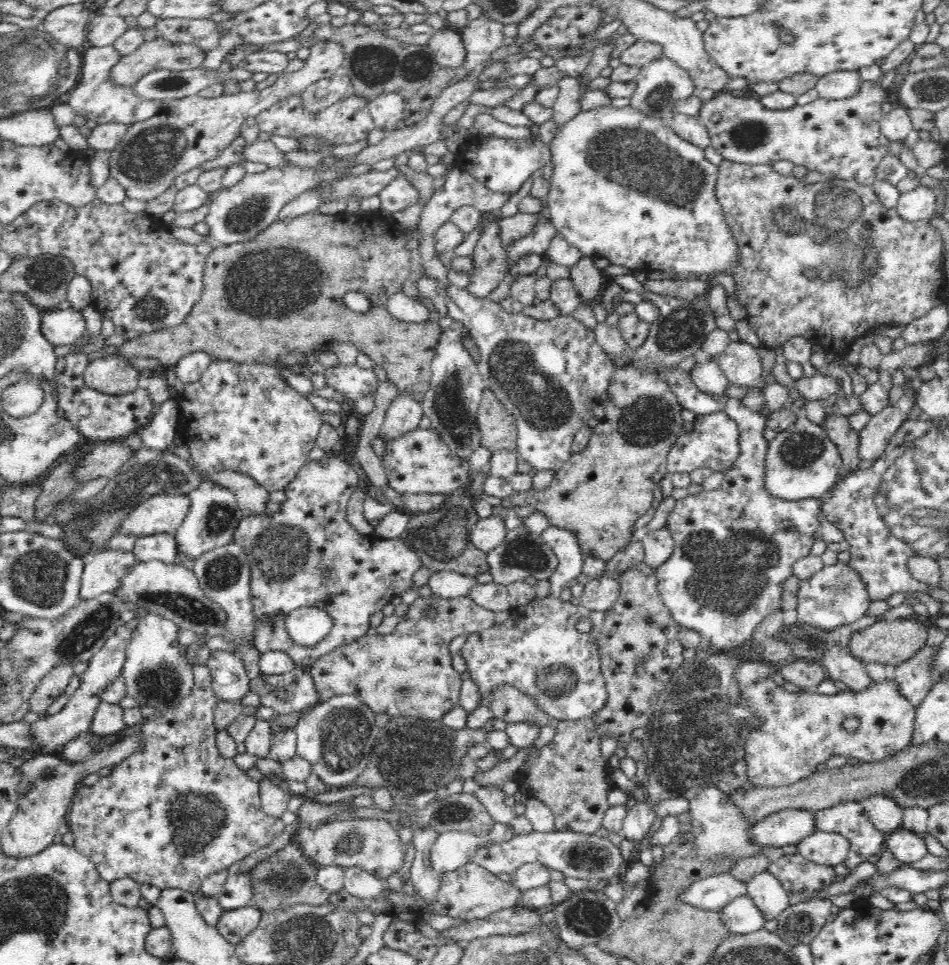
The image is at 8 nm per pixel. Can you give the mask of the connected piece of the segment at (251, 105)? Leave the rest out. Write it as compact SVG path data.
M333 38L317 40L311 50L304 68L281 74L272 86L261 91L239 91L215 98L200 95L179 98L152 118L129 125L123 139L111 150L108 162L110 176L120 183L126 197L132 200L147 204L158 198L162 192L174 187L179 174L218 158L236 137L242 137L241 126L248 117L256 117L288 94L302 94L311 84L342 71L345 55Z

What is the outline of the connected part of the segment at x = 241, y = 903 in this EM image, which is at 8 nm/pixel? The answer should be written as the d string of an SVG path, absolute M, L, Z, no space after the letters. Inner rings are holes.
M230 872L222 890L216 895L225 911L244 908L252 904L251 872Z

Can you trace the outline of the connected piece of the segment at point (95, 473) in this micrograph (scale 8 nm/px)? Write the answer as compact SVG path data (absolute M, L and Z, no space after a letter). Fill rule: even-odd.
M125 440L97 442L75 470L75 476L79 480L94 480L115 474L131 458L136 459L137 452L142 447L143 443L134 449L126 445Z

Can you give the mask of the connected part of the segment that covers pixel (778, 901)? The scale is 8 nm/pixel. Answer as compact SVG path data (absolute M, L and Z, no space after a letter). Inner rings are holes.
M769 870L756 874L747 882L747 895L753 898L768 921L779 917L789 907L788 893L781 880Z

